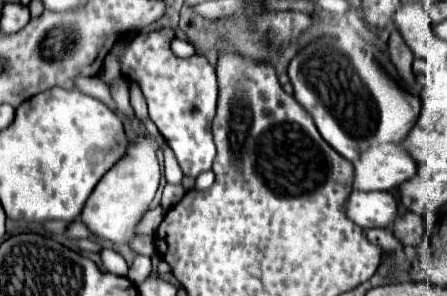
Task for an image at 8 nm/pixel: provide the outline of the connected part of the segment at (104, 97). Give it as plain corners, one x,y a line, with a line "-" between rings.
79,77
75,83
77,83
77,89
85,91
85,93
91,95
91,97
97,97
101,103
105,103
105,105
109,105
113,111
117,111
115,101
113,101
113,97
111,97
109,85
105,85
99,77
89,77
89,79

